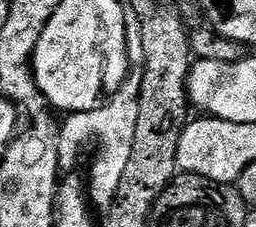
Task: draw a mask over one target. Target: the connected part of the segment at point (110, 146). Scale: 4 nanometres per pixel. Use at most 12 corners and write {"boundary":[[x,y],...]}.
{"boundary":[[138,29],[127,31],[132,67],[99,109],[70,115],[59,165],[74,168],[99,138],[87,195],[116,198],[133,136],[145,64]]}

